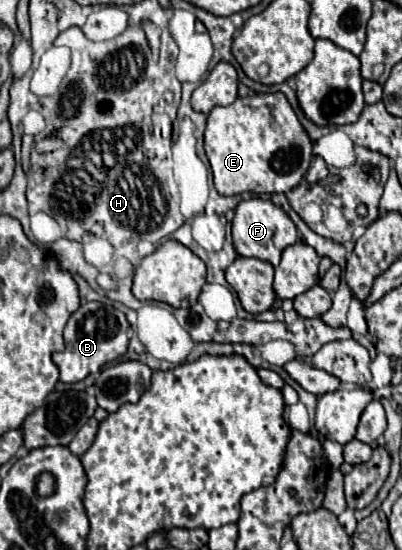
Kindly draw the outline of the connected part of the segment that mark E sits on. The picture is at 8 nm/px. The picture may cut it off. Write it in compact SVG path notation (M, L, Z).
M283 93L239 97L227 107L215 107L207 117L203 147L211 163L215 189L225 197L239 193L287 193L299 185L309 163L313 161L313 143Z

